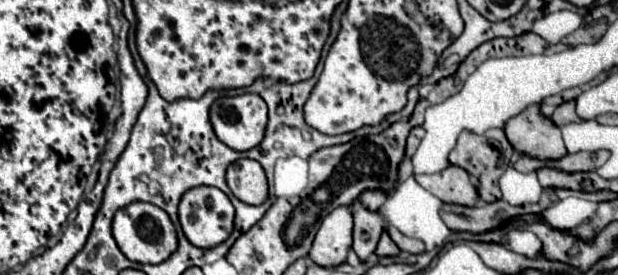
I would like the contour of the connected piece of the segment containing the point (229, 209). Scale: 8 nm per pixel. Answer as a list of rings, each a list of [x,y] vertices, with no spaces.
[[[197,186],[183,194],[179,204],[179,222],[187,240],[203,250],[211,250],[225,242],[235,226],[235,208],[231,200],[213,186]]]

